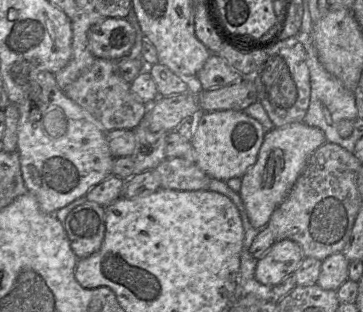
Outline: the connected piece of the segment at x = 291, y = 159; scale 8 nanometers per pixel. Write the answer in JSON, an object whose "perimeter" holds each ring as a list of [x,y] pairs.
{"perimeter":[[[304,122],[273,128],[264,136],[254,165],[242,176],[240,196],[251,225],[261,230],[272,213],[286,199],[308,159],[326,143],[324,132]]]}

